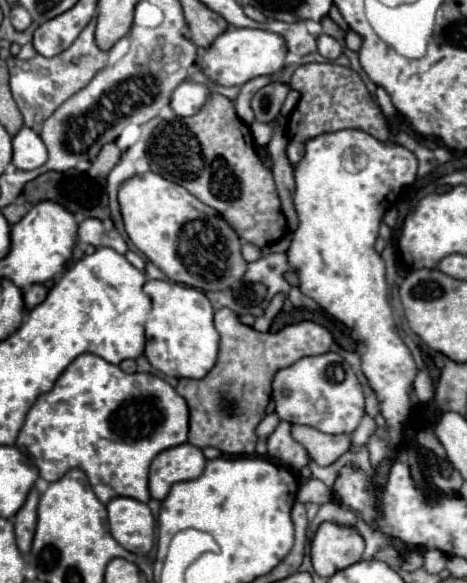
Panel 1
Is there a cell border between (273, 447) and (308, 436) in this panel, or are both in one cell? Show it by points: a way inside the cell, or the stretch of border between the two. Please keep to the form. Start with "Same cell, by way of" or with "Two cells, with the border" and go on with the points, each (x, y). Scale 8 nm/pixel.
Two cells, with the border (292, 424), (291, 434), (293, 438), (302, 447), (306, 448), (311, 460)

